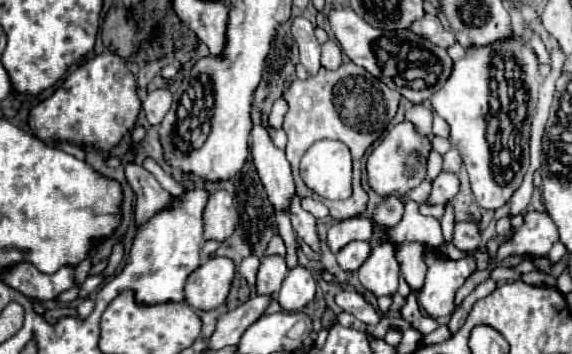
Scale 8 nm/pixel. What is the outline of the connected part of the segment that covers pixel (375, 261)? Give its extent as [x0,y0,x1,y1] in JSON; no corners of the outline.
[359,244,399,296]

